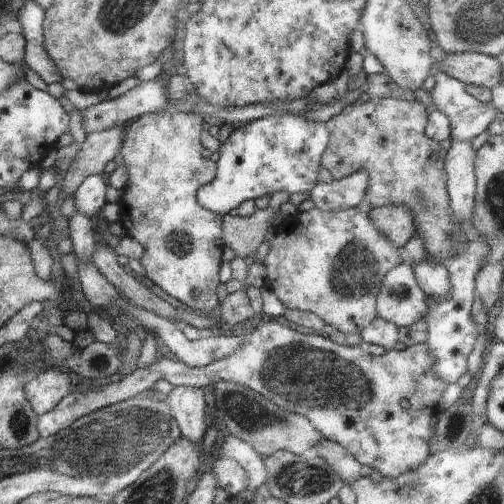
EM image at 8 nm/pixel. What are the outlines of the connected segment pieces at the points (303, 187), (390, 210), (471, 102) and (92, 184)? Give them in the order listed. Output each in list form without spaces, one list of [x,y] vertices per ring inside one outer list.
[[[275,113],[239,125],[221,146],[215,182],[200,190],[198,200],[208,210],[225,216],[233,214],[246,200],[270,197],[274,192],[308,193],[318,183],[318,172],[328,142],[330,132],[325,122],[300,118],[296,114],[281,116]]]
[[[383,206],[373,208],[368,213],[372,224],[384,234],[396,248],[400,248],[416,234],[416,224],[412,214],[404,206]]]
[[[431,70],[436,79],[430,96],[430,110],[443,112],[451,120],[453,140],[472,140],[482,134],[496,118],[498,110],[492,104],[484,104],[466,92],[465,84],[436,70]]]
[[[95,174],[87,178],[75,196],[78,212],[84,212],[90,218],[100,215],[104,206],[111,200],[109,182],[106,174]]]

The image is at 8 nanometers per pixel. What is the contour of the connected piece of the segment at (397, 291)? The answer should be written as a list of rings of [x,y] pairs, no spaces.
[[[400,263],[384,276],[379,288],[378,318],[409,327],[428,315],[426,296],[412,265]]]

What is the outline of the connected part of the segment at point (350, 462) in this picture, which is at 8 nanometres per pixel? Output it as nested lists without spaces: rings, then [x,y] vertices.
[[[328,439],[320,440],[312,454],[327,462],[328,466],[334,469],[338,478],[344,482],[344,485],[352,484],[354,480],[362,478],[360,472],[362,465],[360,462],[337,442],[329,441]]]

